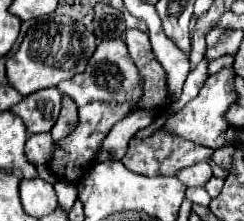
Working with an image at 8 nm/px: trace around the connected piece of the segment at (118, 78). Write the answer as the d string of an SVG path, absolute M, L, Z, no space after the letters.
M118 37L118 39L100 41L94 55L90 57L90 63L86 65L86 71L76 75L74 79L68 79L66 83L60 83L58 89L78 105L80 121L78 121L78 127L68 137L56 143L54 157L48 167L60 179L77 184L82 179L86 167L94 163L98 147L102 139L108 135L108 131L112 129L112 125L122 117L126 117L132 111L134 103L140 99L142 81L138 77L136 65L128 55L126 43Z

